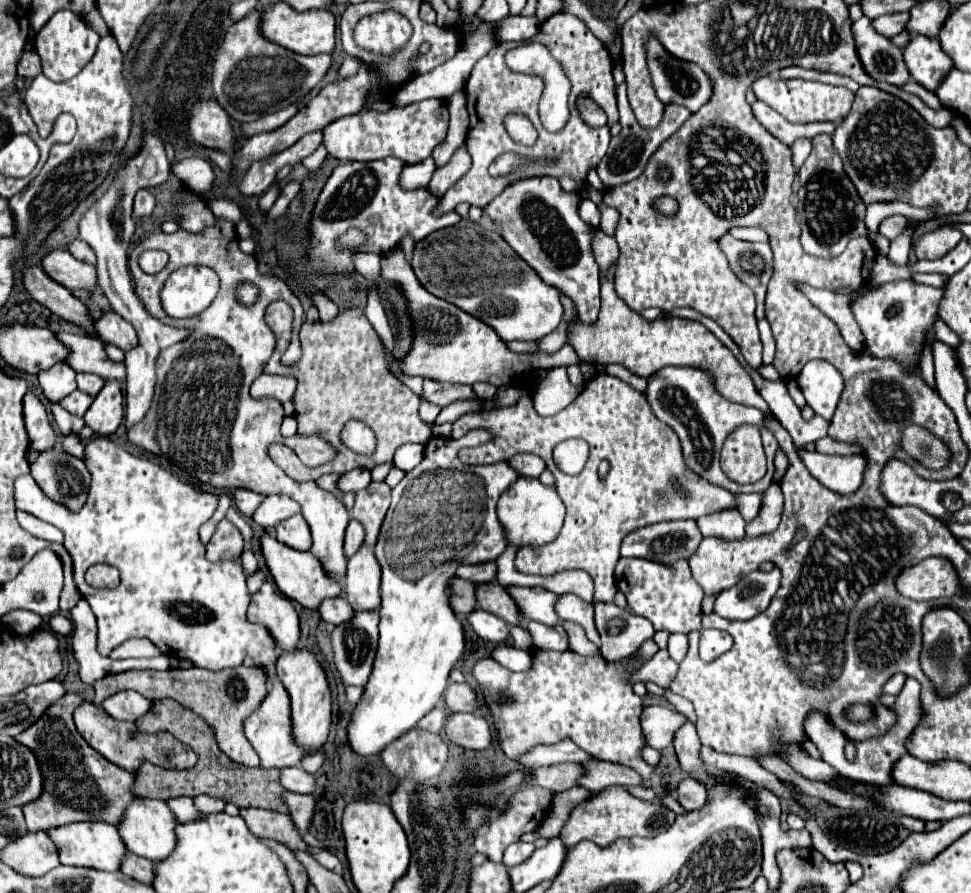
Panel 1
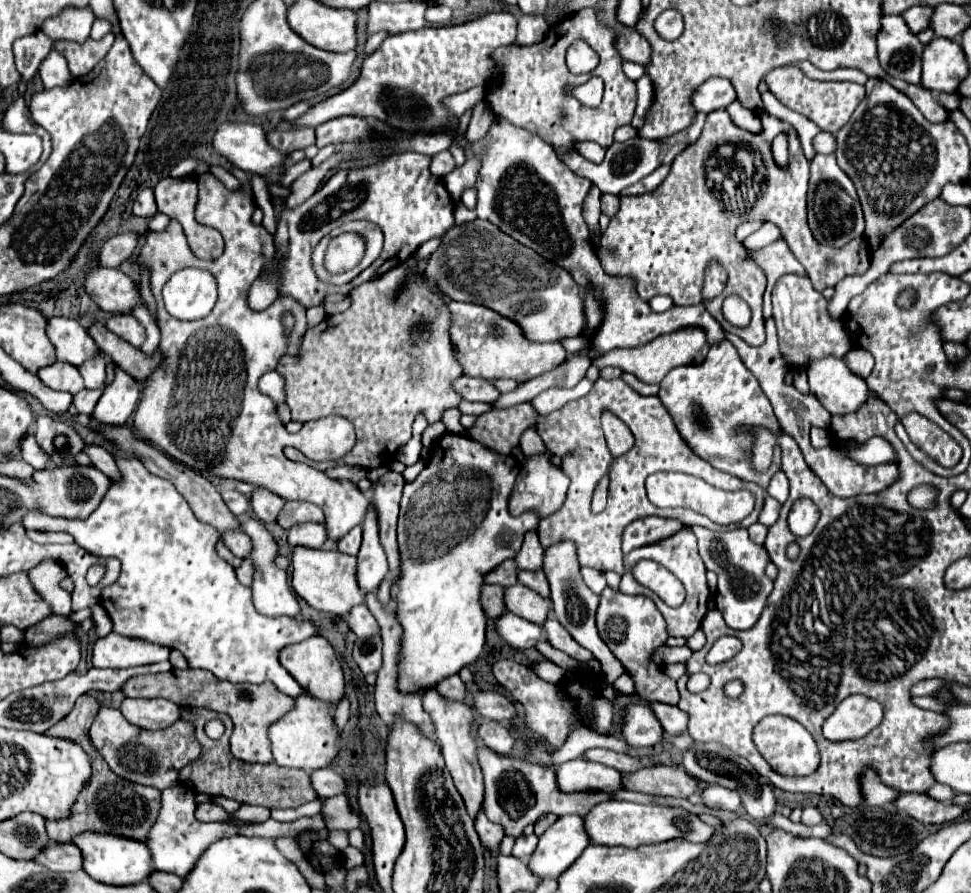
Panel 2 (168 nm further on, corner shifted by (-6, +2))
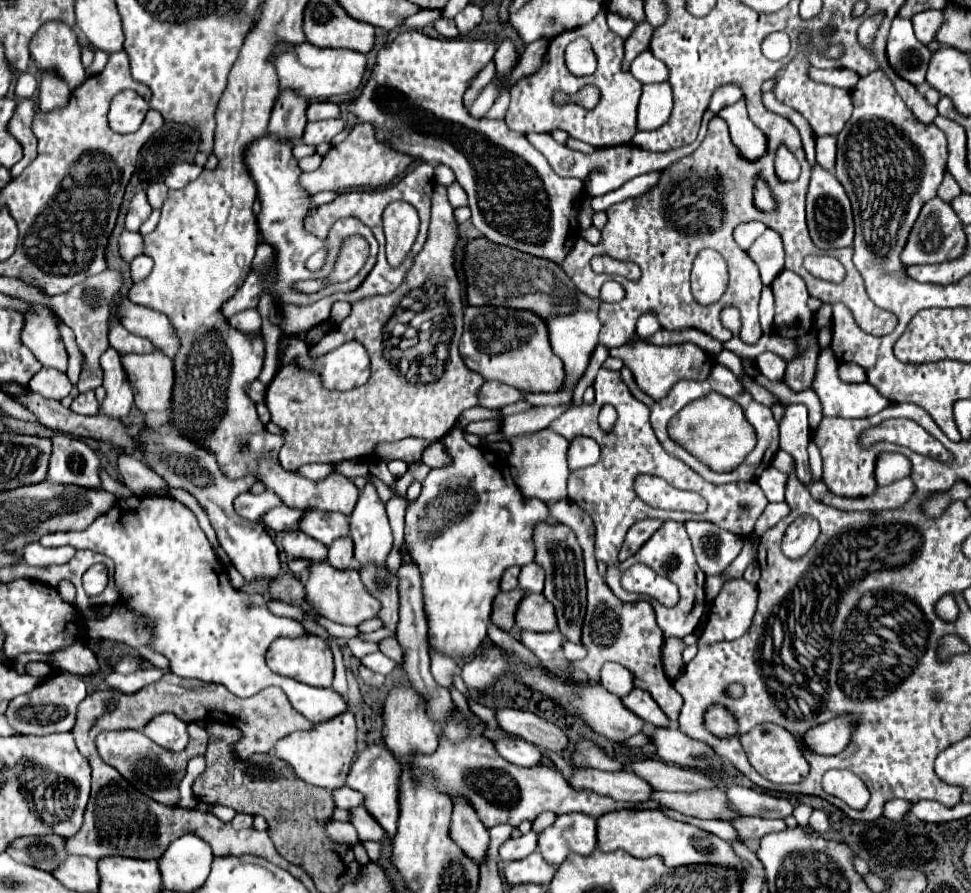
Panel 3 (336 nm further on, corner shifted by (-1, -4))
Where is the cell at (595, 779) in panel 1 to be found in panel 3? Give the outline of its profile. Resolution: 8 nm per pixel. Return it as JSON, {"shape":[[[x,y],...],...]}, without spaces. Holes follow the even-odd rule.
{"shape":[[[714,787],[714,789],[690,791],[690,793],[680,793],[680,791],[652,791],[652,793],[650,793],[650,801],[658,803],[658,805],[662,805],[662,807],[680,811],[680,813],[684,813],[684,815],[700,817],[700,819],[722,819],[722,821],[728,821],[728,819],[732,819],[732,817],[738,817],[738,815],[734,815],[732,811],[728,811],[724,789],[718,789],[718,787]]]}

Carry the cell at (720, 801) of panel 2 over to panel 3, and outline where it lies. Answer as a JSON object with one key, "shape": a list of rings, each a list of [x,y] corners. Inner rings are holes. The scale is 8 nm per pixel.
{"shape":[[[730,787],[726,791],[730,811],[748,817],[764,817],[764,819],[784,819],[792,813],[792,805],[770,793],[752,791],[746,787]]]}

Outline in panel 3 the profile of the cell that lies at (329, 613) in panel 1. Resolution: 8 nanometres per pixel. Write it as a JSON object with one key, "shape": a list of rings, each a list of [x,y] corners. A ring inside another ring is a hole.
{"shape":[[[394,637],[382,639],[382,641],[378,643],[378,647],[380,647],[380,651],[382,651],[386,657],[394,659],[396,663],[402,663],[402,649],[400,649],[400,645],[398,645],[398,641],[396,641]]]}

